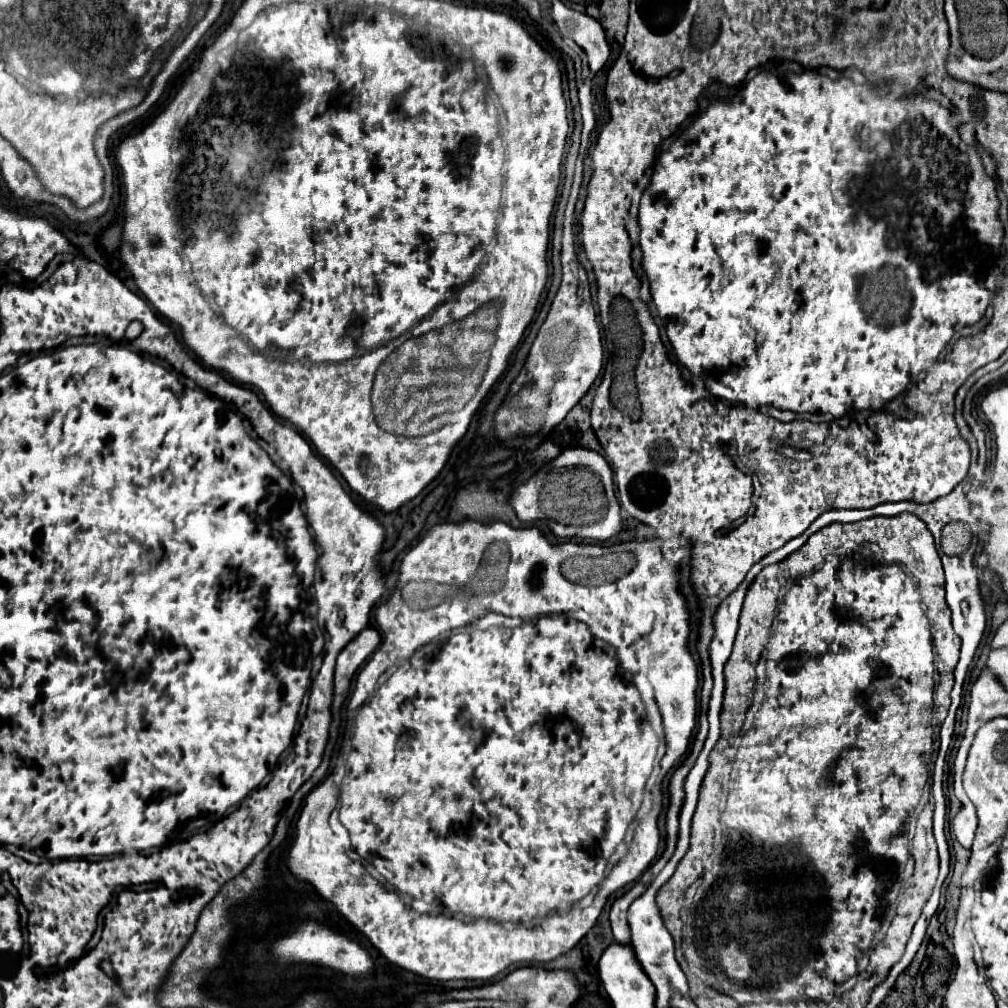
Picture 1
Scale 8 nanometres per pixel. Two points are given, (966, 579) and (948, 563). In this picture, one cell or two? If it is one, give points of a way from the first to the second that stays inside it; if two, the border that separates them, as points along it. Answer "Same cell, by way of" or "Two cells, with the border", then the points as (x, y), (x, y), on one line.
Same cell, by way of (956, 572)

